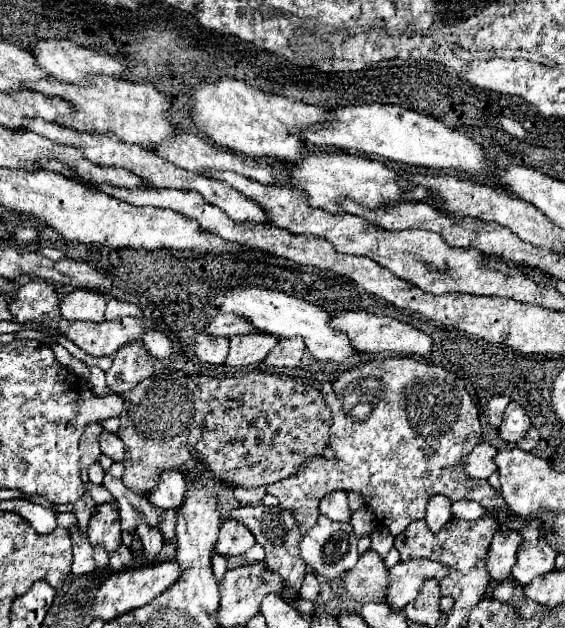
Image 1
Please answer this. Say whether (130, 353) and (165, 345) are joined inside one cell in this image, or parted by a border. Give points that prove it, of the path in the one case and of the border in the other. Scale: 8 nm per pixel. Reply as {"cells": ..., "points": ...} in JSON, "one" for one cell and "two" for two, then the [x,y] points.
{"cells":"two","points":[[142,341],[143,345],[145,345],[145,348],[156,359]]}

